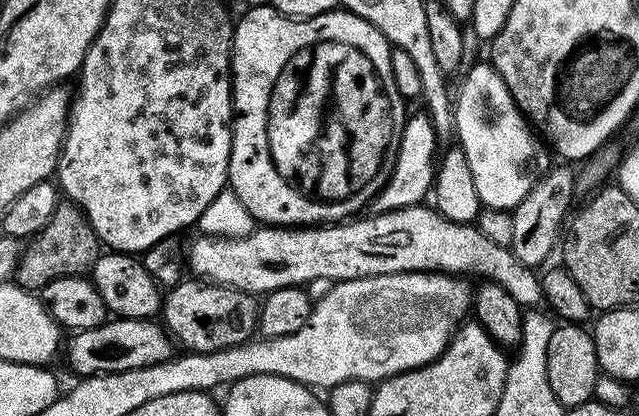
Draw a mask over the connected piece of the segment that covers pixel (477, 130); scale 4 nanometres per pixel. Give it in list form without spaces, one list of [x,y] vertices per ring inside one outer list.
[[[489,62],[475,64],[468,70],[467,77],[459,88],[459,97],[456,95],[453,100],[453,128],[456,133],[459,131],[457,144],[463,149],[463,156],[473,174],[480,205],[487,207],[488,204],[491,208],[514,210],[533,187],[527,167],[535,156],[536,133],[524,112],[515,104],[501,74],[497,74],[497,70]]]

